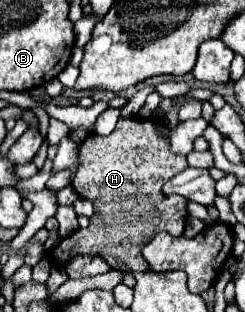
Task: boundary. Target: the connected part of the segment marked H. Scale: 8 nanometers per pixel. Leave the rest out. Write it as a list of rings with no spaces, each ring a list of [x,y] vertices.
[[[137,116],[119,118],[109,136],[93,132],[79,144],[79,168],[71,186],[79,196],[93,200],[95,214],[91,216],[91,226],[62,238],[49,252],[55,263],[64,265],[78,255],[113,256],[131,272],[147,272],[147,260],[141,254],[143,246],[163,230],[173,236],[183,234],[189,200],[179,194],[165,198],[161,188],[187,168],[187,160],[169,152],[169,142],[159,134],[157,122],[155,118]]]

